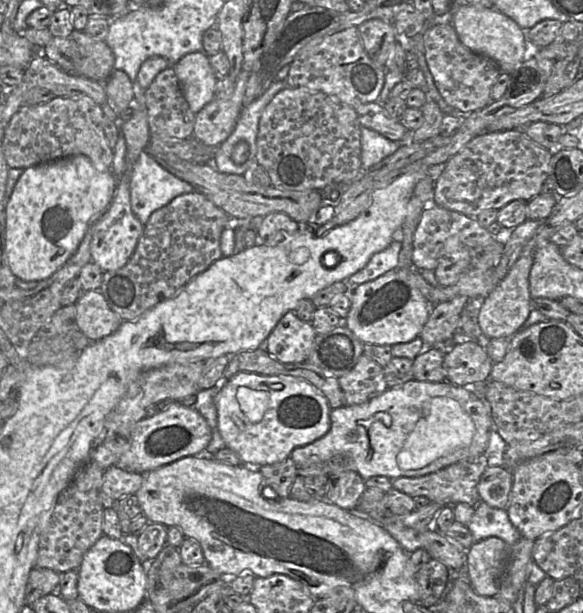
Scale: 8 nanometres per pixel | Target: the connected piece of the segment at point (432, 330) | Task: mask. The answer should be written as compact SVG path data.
M459 295L434 305L420 334L426 347L441 347L444 350L451 348L447 344L454 338L457 328L459 332L461 313L469 300L467 296Z

